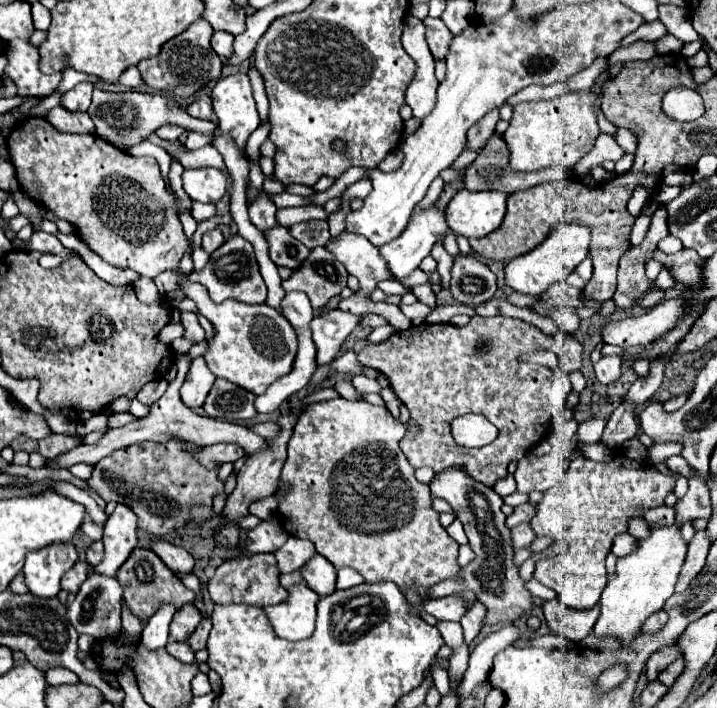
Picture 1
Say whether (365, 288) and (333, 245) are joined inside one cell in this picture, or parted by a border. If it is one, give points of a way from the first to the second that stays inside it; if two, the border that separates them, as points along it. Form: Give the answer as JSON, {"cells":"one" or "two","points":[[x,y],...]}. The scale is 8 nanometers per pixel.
{"cells":"one","points":[[365,282]]}

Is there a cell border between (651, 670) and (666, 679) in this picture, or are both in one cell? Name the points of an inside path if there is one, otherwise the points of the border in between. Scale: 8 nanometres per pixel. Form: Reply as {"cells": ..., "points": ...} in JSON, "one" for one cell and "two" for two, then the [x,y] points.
{"cells":"two","points":[[658,679],[658,676],[670,664],[672,664],[672,662],[676,660],[676,658],[681,653]]}

